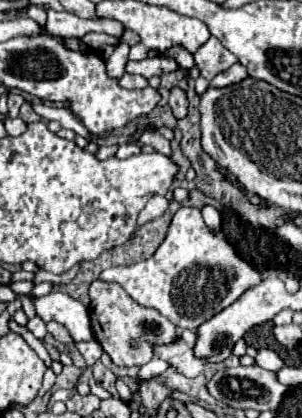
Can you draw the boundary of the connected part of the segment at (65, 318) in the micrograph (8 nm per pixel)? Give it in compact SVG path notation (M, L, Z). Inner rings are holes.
M52 291L44 297L30 297L30 299L36 307L36 315L42 321L48 323L54 319L54 321L66 325L74 341L94 339L88 309L80 301L76 301L70 295L60 293L60 291Z

